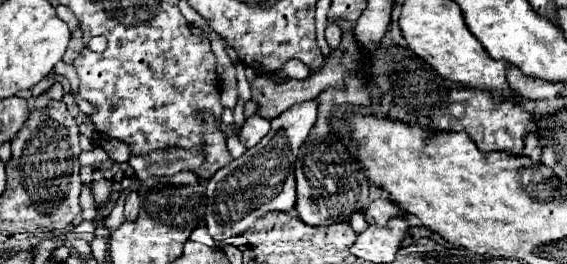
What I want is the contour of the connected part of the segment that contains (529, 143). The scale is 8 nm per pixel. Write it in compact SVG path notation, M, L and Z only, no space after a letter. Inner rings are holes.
M528 134L528 136L524 136L524 150L522 150L522 156L528 156L532 162L540 162L542 146L540 146L536 134Z

